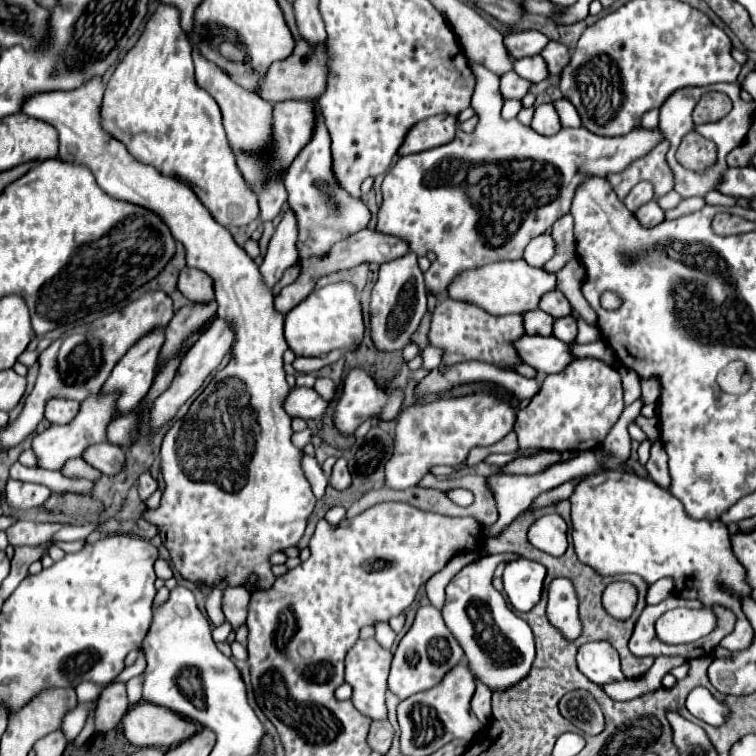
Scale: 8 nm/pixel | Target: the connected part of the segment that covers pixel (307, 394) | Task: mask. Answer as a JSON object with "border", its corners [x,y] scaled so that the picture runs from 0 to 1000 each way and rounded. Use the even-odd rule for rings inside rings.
{"border":[[[388,513],[377,532],[380,548],[401,556],[422,556],[433,540],[435,534],[414,513]]]}

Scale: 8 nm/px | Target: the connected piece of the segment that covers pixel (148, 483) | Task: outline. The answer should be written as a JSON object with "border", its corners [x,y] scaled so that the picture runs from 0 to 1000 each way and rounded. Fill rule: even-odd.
{"border":[[[192,624],[192,627],[184,630],[184,643],[181,643],[181,648],[184,648],[184,659],[187,659],[189,664],[208,648],[208,638],[200,632],[197,624]]]}

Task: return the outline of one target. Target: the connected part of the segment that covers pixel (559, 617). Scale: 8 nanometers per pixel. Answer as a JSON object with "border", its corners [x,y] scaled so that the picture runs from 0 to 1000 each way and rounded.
{"border":[[[734,765],[726,772],[724,820],[734,828],[750,849],[761,849],[769,841],[769,817],[761,775],[753,765]]]}

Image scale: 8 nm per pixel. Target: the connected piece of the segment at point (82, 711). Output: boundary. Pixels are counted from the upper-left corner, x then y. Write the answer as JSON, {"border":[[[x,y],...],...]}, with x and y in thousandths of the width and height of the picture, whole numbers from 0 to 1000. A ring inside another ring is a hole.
{"border":[[[104,931],[102,939],[94,939],[86,952],[83,952],[83,968],[91,979],[99,979],[104,974],[104,968],[110,966],[112,960],[112,950],[115,950],[115,942],[118,942],[118,934],[115,931]]]}

